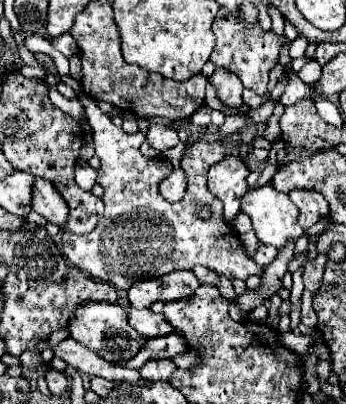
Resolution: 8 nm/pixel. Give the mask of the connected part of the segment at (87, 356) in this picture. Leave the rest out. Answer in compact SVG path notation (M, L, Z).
M71 337L61 341L53 347L55 355L63 359L69 367L87 373L87 375L99 375L109 381L139 381L139 371L127 369L123 365L113 365L105 361L103 357L97 357L91 349L85 349L85 345L73 341Z

